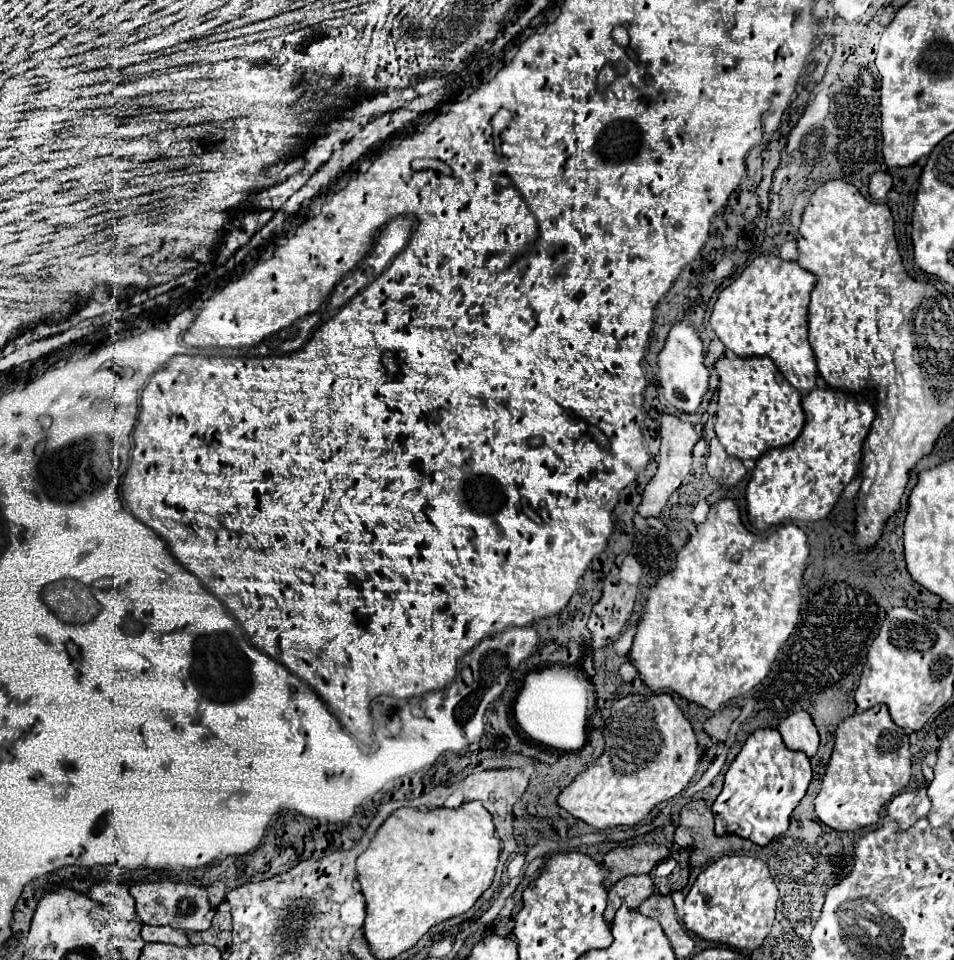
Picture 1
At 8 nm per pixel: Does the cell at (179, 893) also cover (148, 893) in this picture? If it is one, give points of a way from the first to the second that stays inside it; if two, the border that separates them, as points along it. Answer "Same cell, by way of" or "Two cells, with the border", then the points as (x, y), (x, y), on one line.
Same cell, by way of (162, 891)

